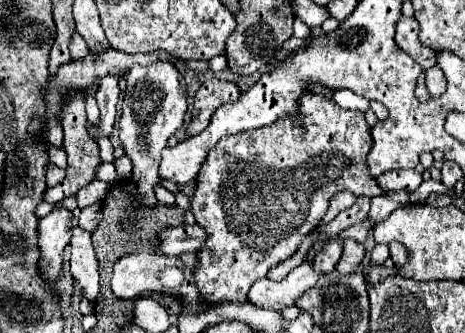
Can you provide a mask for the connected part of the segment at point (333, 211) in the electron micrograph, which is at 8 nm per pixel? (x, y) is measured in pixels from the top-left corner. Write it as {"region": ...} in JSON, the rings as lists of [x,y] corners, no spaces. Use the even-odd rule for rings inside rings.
{"region":[[[342,190],[342,192],[334,194],[334,198],[330,198],[330,208],[328,208],[328,212],[324,214],[322,222],[328,222],[330,218],[336,218],[336,216],[338,216],[338,212],[342,212],[342,210],[350,208],[354,202],[356,202],[356,196],[354,196],[354,194],[350,194],[348,190]]]}

